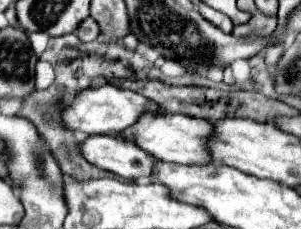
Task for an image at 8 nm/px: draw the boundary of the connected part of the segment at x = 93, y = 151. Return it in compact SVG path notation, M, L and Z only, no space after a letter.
M90 135L78 143L78 149L88 163L124 179L150 177L156 161L132 141L114 135Z

